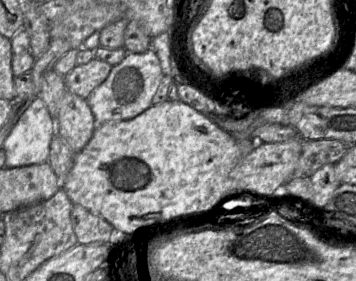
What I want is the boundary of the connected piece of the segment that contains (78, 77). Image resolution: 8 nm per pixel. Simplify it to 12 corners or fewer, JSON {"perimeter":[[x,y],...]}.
{"perimeter":[[93,58],[64,76],[71,93],[87,99],[105,81],[109,63]]}

